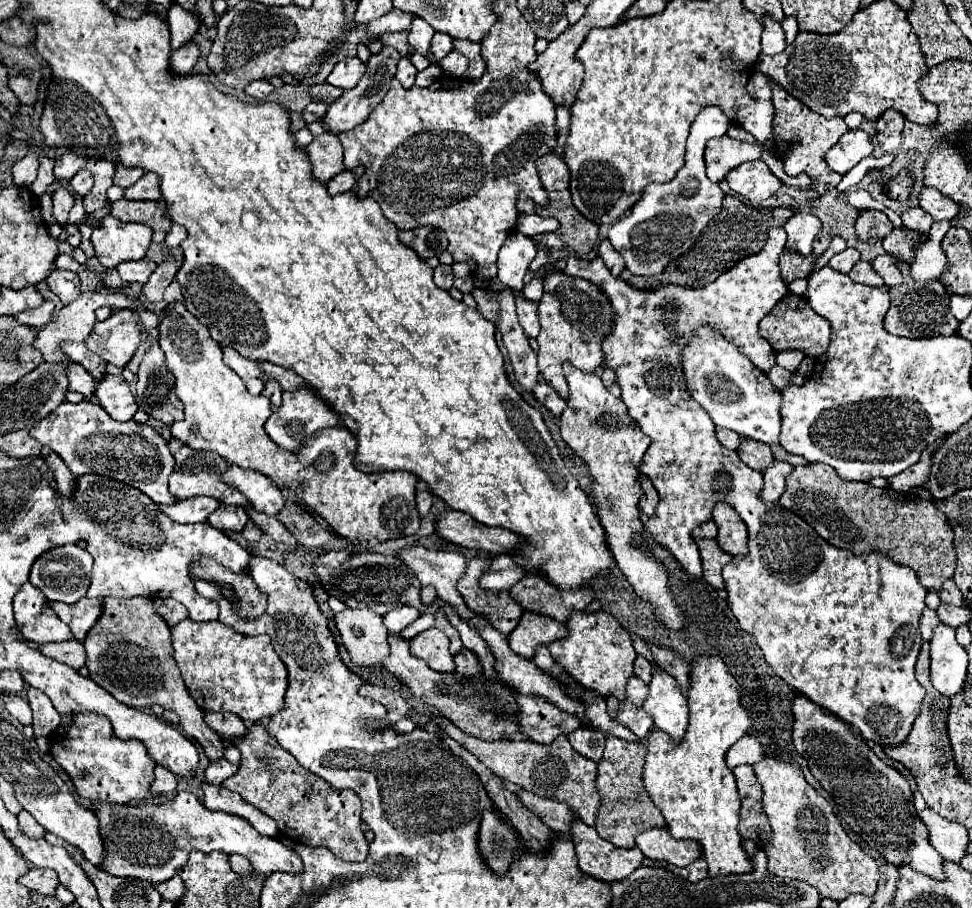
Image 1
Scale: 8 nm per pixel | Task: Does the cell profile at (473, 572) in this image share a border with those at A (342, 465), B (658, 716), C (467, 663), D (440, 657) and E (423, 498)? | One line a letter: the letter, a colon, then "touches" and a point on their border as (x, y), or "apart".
A: apart
B: apart
C: apart
D: apart
E: apart

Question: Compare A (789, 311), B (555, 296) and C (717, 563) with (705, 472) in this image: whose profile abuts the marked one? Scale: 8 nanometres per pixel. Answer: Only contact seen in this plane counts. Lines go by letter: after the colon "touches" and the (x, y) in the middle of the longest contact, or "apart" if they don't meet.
A: touches (762, 318)
B: touches (608, 302)
C: touches (700, 557)

